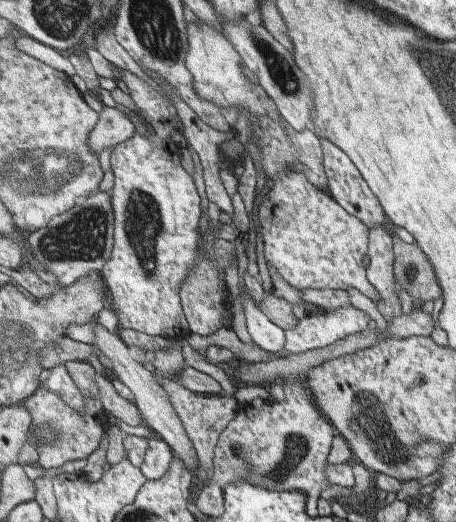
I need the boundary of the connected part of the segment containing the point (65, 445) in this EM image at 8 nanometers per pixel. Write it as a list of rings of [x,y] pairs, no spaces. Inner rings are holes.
[[[43,385],[38,389],[38,393],[27,399],[24,404],[27,409],[34,415],[34,422],[39,426],[49,424],[58,431],[58,439],[52,444],[43,444],[40,451],[42,456],[39,463],[47,471],[53,468],[66,466],[69,462],[85,459],[89,455],[93,455],[105,435],[105,427],[101,423],[101,419],[90,417],[85,412],[79,412],[78,409],[71,407],[66,399],[56,391],[51,391],[47,385]]]

